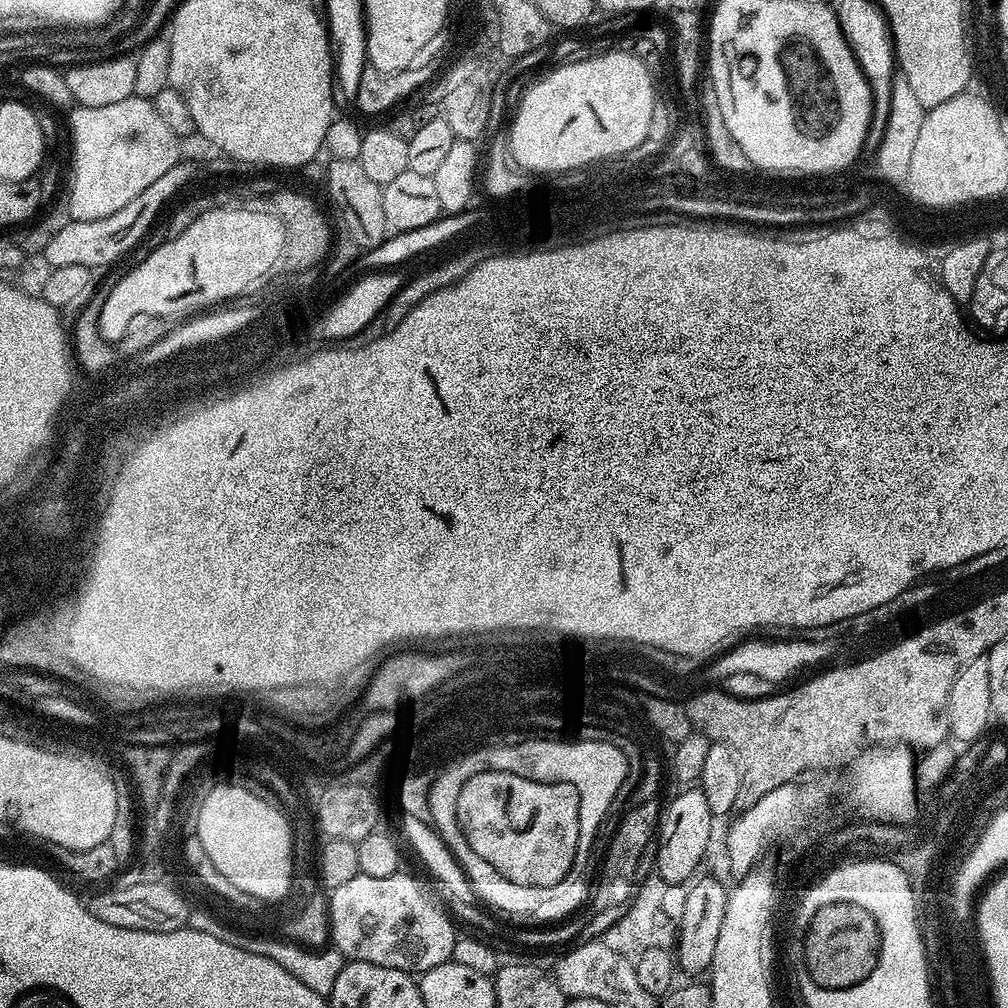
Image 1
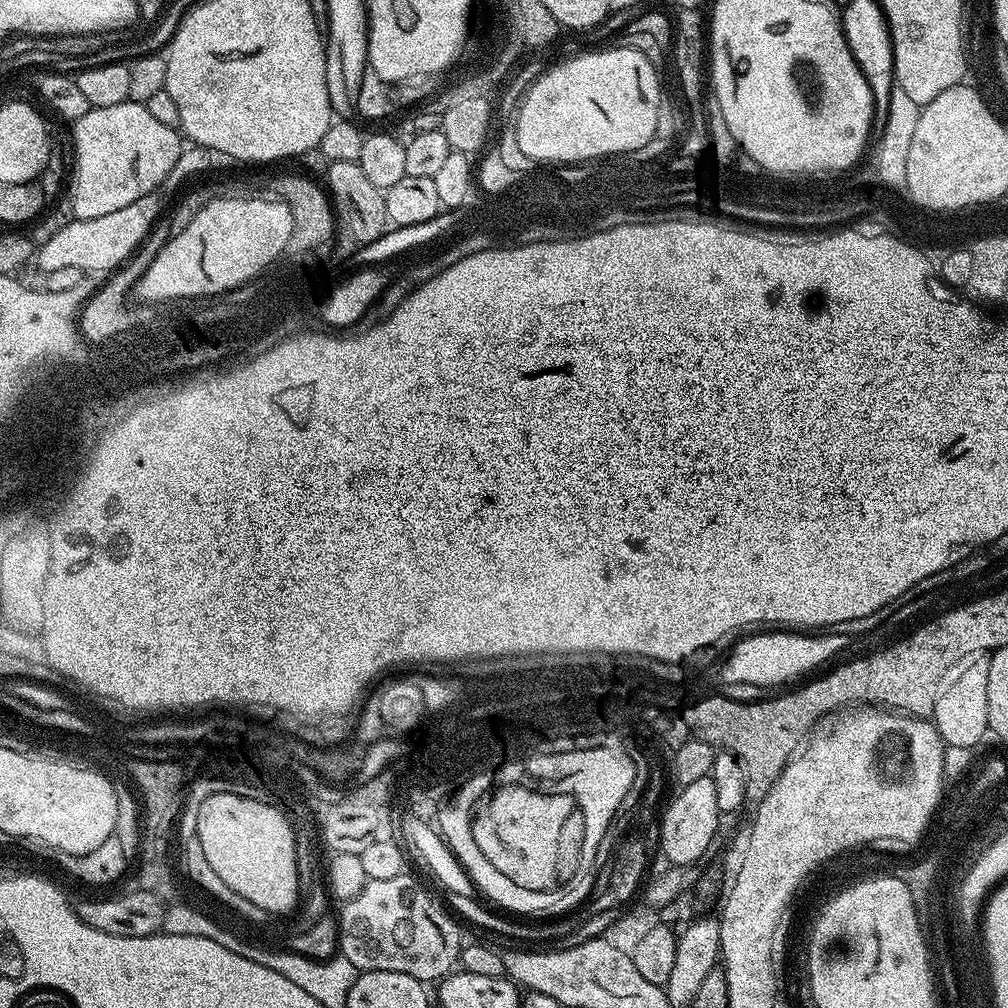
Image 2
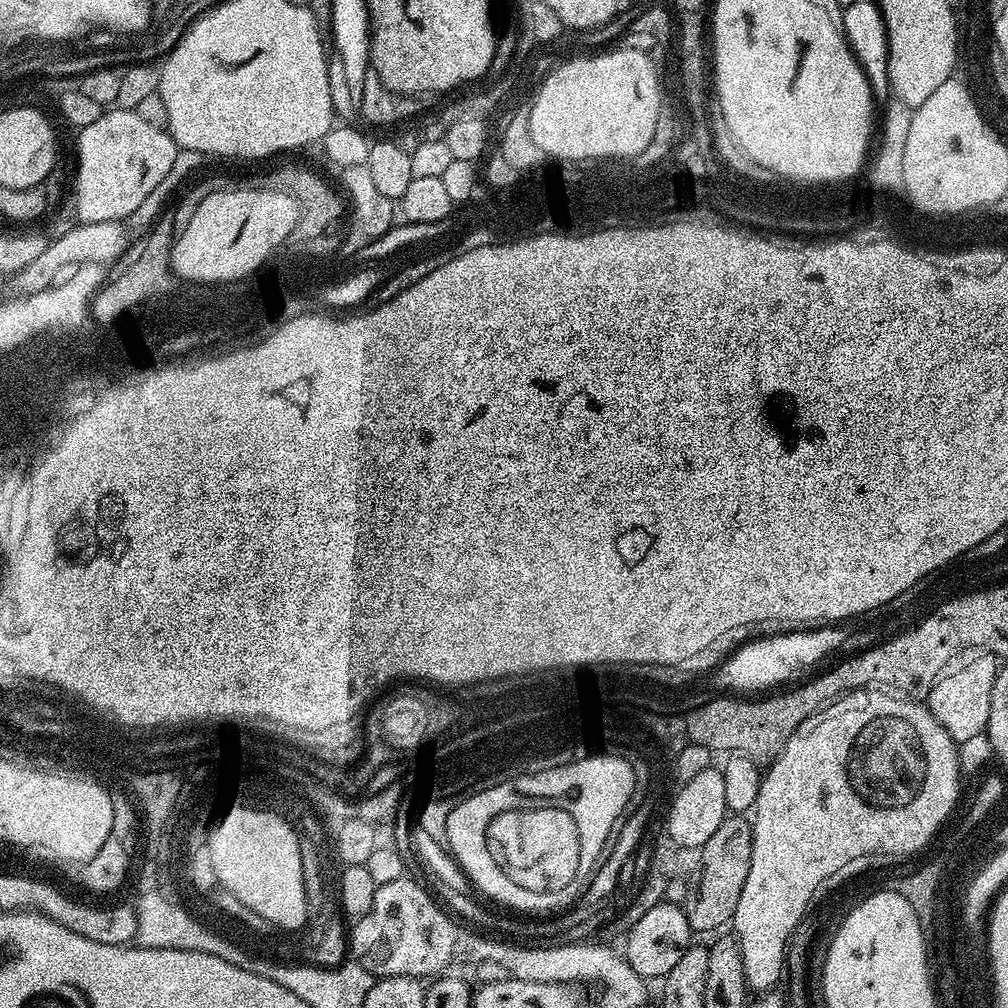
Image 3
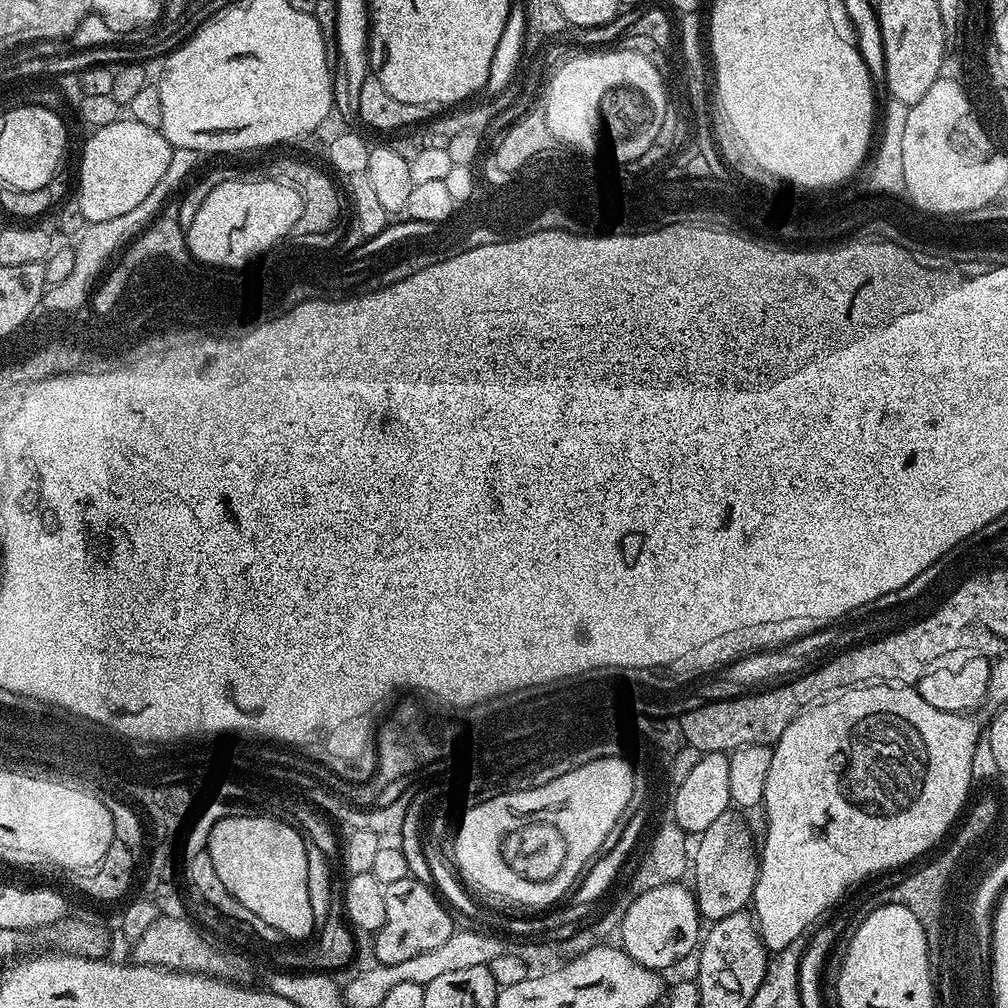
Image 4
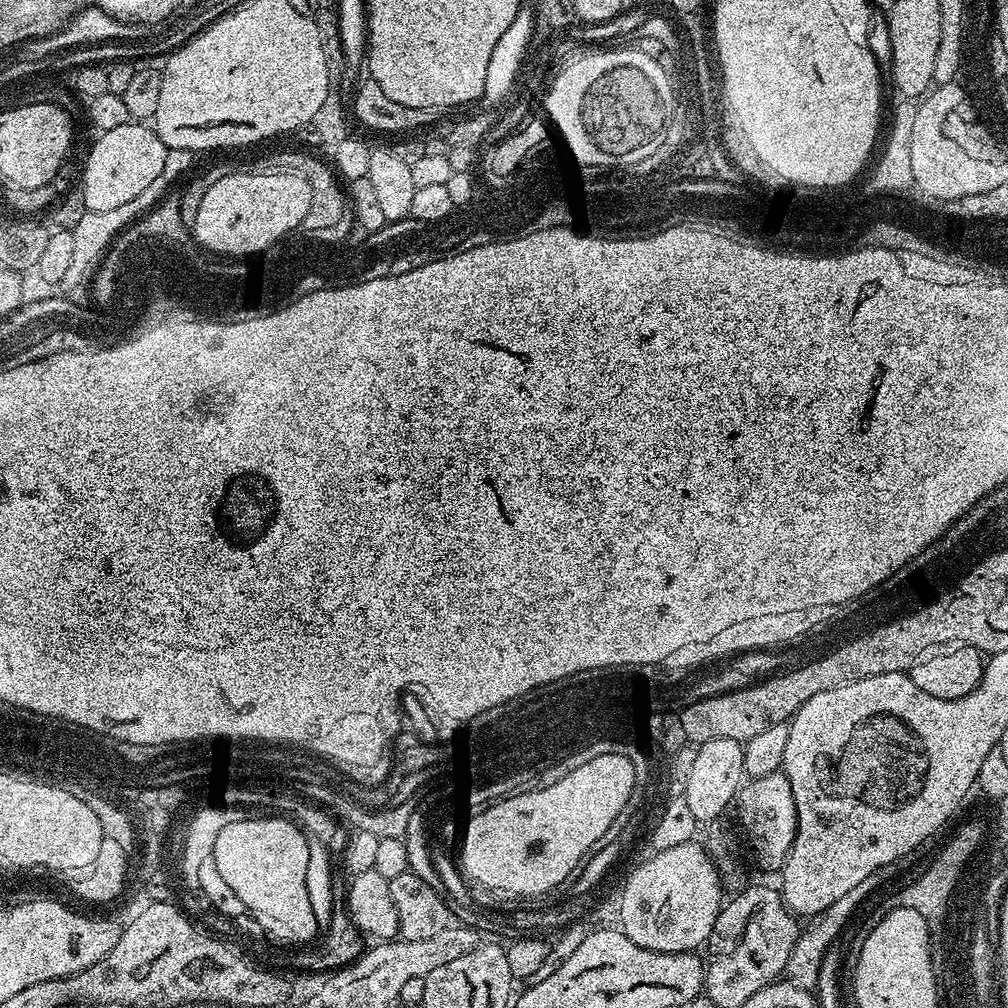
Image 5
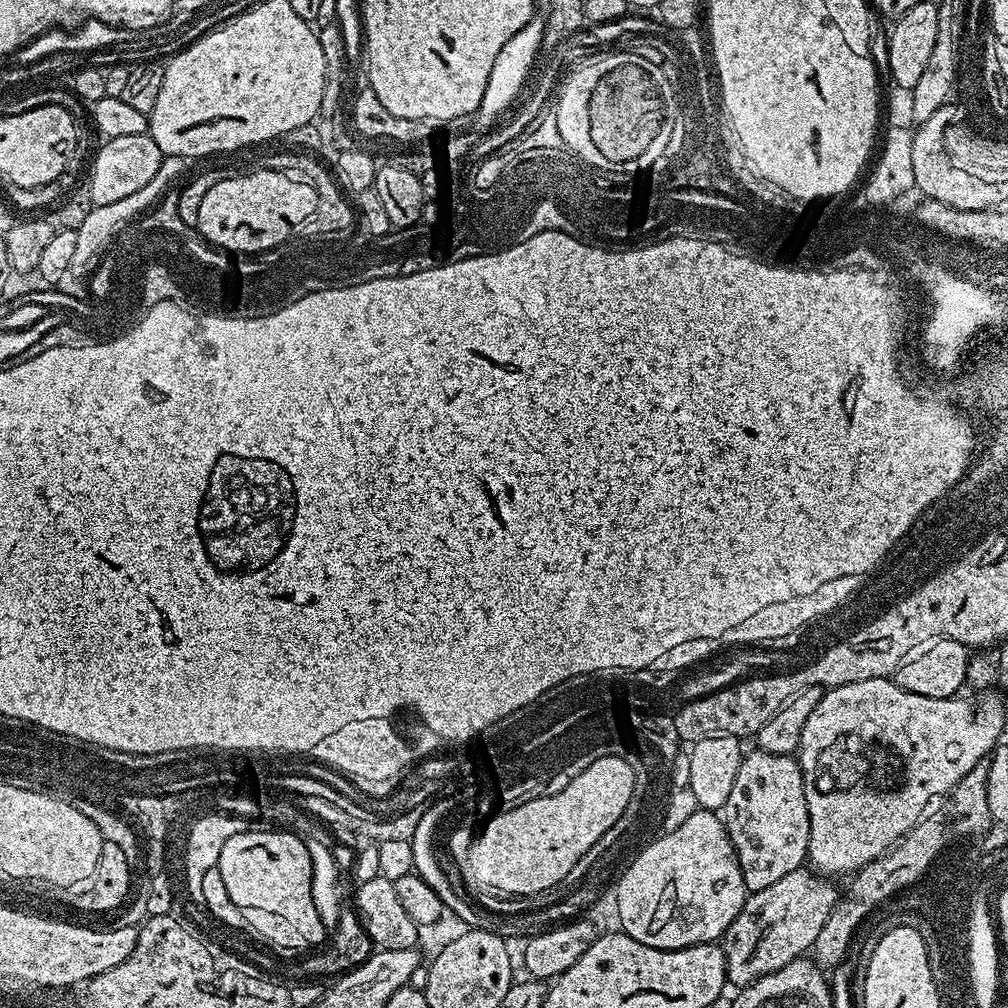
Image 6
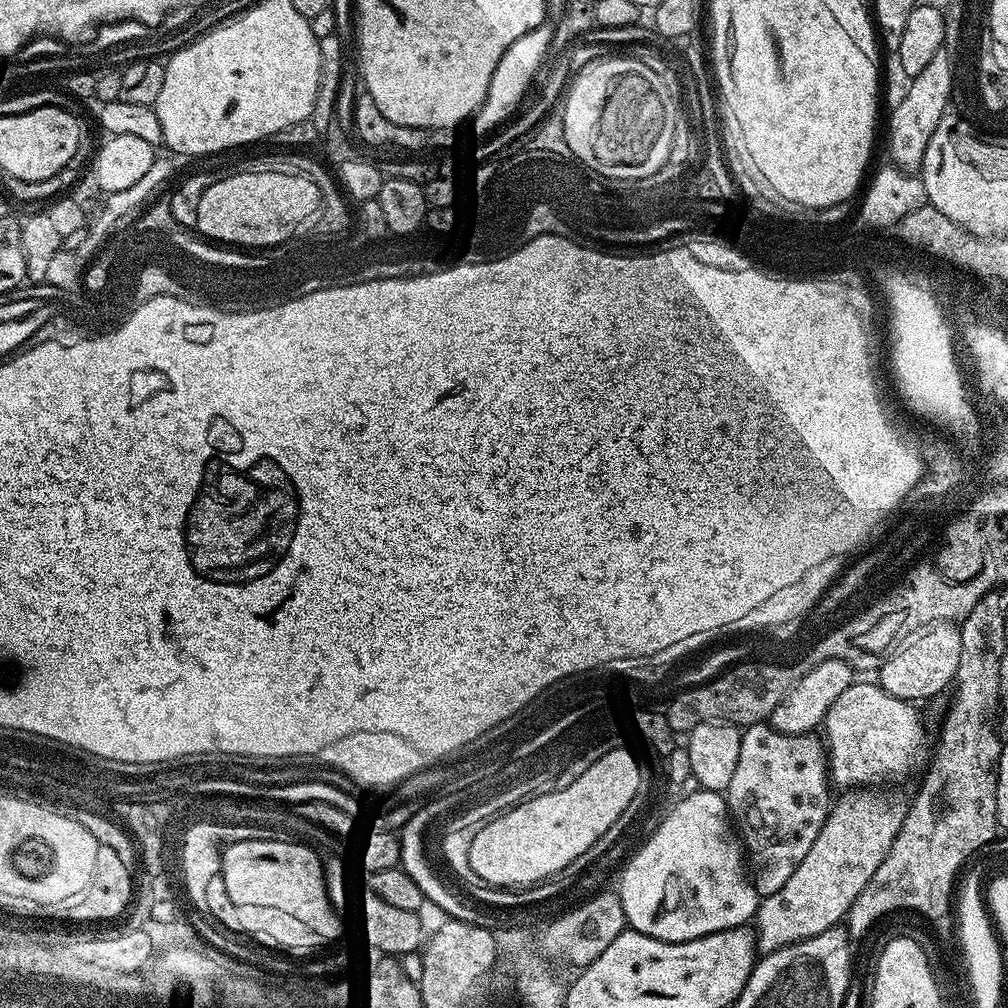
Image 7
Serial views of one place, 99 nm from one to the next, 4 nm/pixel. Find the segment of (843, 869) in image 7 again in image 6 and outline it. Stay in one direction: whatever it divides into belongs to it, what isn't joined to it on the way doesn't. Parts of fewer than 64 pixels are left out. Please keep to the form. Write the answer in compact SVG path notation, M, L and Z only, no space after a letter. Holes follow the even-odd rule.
M807 867L786 874L786 878L778 878L774 886L766 886L766 890L751 893L744 901L742 910L738 910L738 918L730 922L722 937L722 947L728 971L727 983L736 984L737 989L746 988L758 978L770 974L774 970L782 970L790 962L801 959L813 946L822 926L826 926L826 918L834 910L838 892L831 888L827 879L821 878L815 871Z

